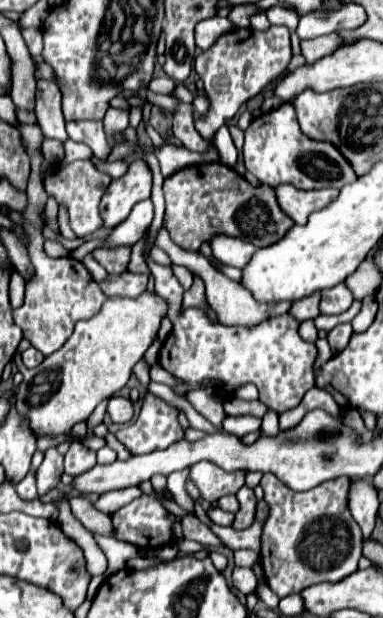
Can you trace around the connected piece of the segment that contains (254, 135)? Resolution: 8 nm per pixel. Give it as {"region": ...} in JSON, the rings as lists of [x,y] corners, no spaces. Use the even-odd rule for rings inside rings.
{"region":[[[282,103],[278,109],[258,115],[246,129],[244,141],[244,163],[246,169],[266,185],[296,185],[298,189],[342,189],[358,179],[352,165],[330,141],[316,141],[302,133],[292,103]]]}

